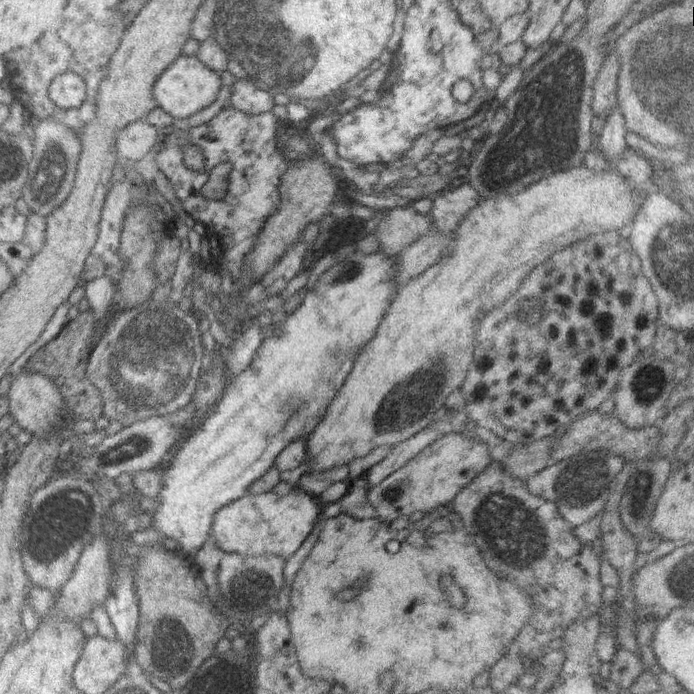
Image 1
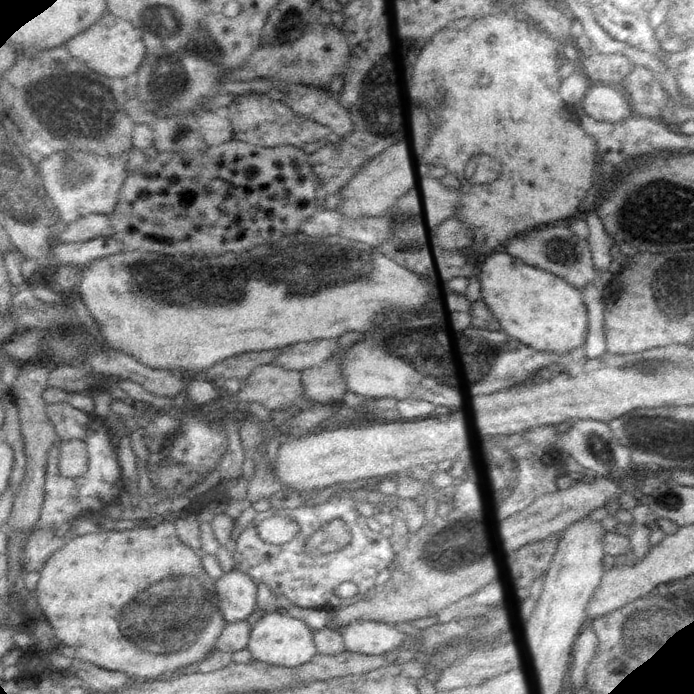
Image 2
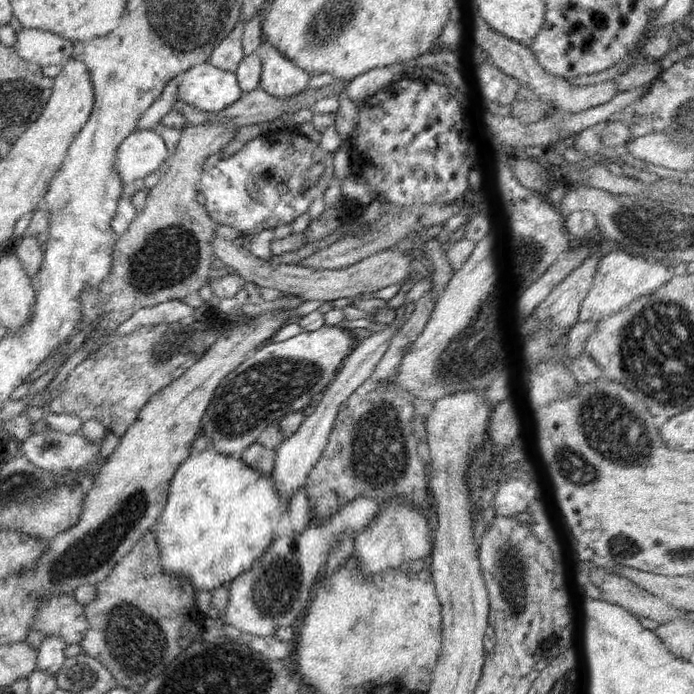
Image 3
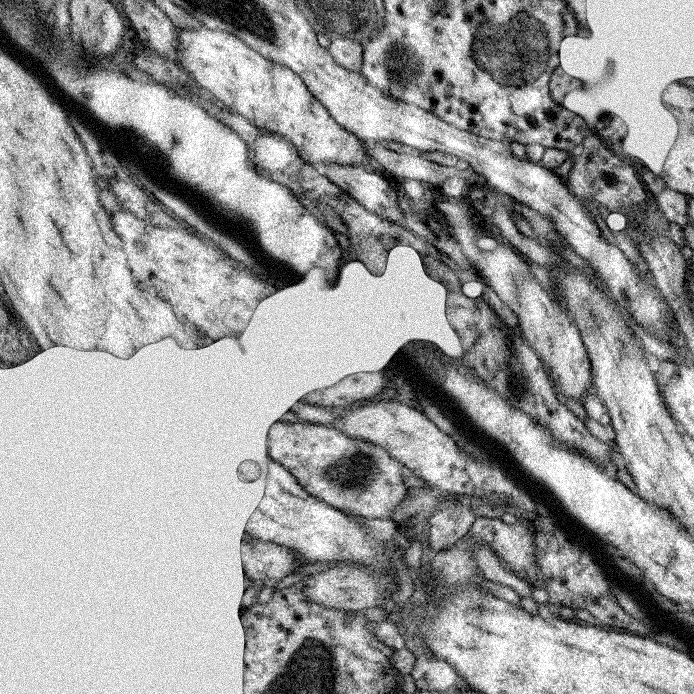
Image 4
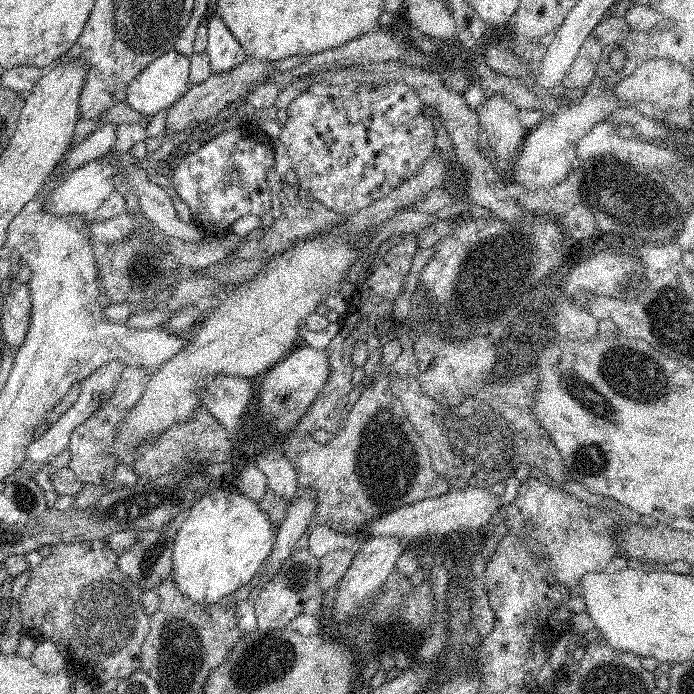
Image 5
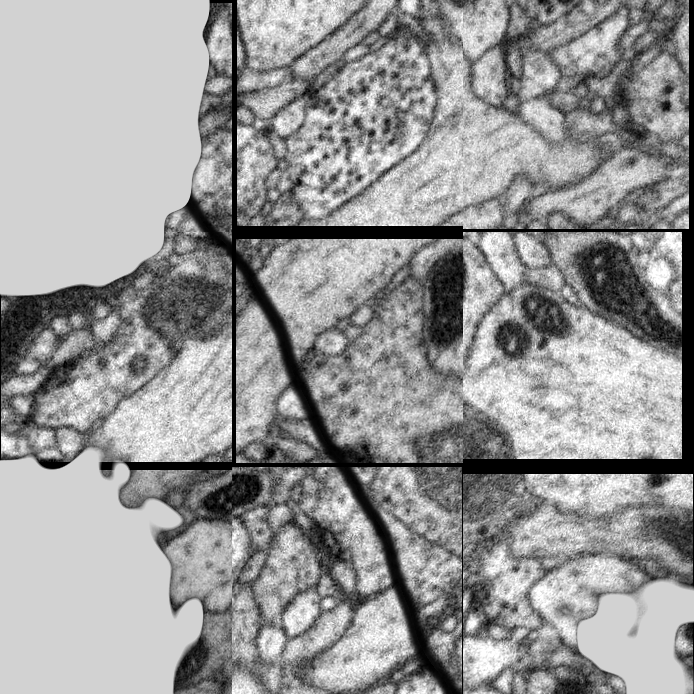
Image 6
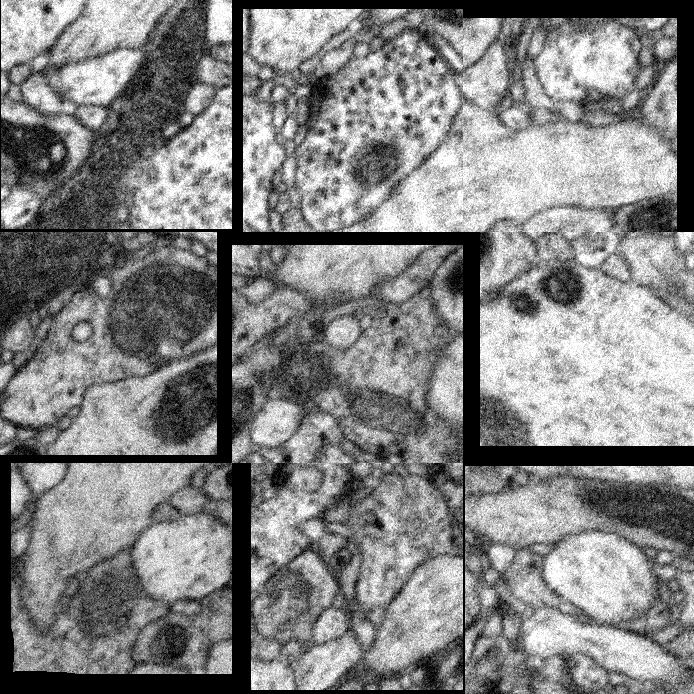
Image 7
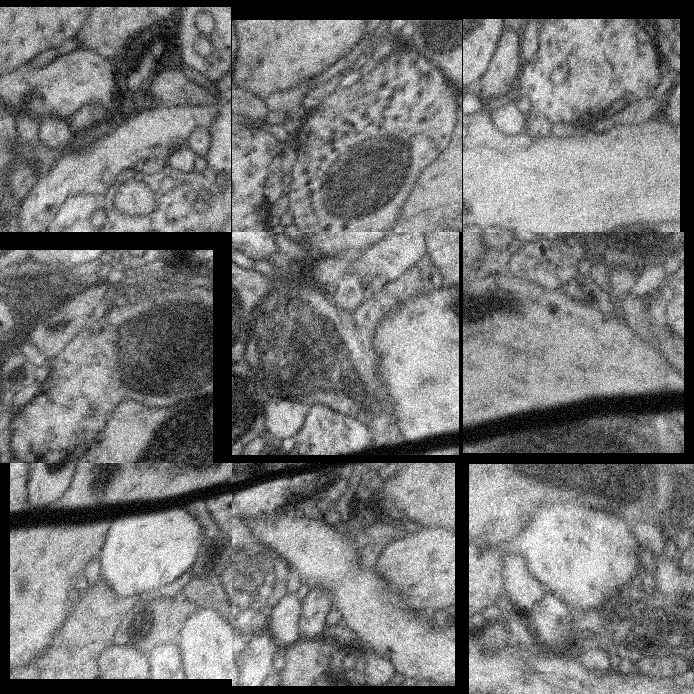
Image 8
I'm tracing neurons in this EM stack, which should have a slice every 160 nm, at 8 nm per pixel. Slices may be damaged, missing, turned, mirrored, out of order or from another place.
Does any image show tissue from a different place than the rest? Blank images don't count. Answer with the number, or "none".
4

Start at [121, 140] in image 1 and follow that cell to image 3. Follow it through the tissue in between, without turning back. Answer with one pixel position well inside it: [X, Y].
[142, 152]

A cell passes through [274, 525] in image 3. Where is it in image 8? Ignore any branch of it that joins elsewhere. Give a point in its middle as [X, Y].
[148, 549]

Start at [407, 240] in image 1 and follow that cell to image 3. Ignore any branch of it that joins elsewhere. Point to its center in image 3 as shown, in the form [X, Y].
[374, 274]

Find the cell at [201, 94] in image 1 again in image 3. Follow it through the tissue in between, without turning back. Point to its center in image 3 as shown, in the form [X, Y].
[206, 89]

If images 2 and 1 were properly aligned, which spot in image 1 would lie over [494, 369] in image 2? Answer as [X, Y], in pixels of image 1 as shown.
[223, 457]

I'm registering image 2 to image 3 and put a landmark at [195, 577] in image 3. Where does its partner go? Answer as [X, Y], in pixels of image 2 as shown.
[594, 294]

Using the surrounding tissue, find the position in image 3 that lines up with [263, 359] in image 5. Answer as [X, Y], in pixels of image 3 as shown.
[269, 341]

